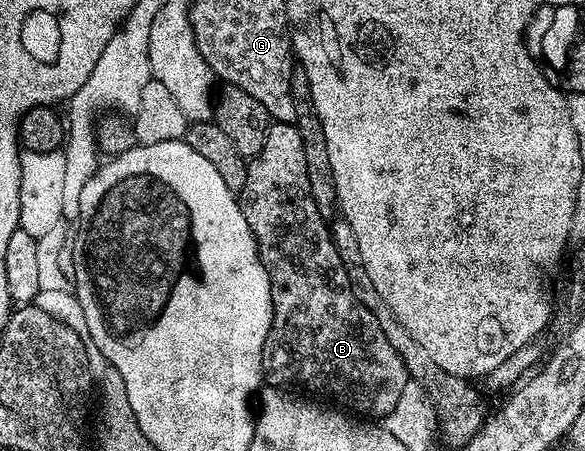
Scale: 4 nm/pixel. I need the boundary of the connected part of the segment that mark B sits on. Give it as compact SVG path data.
M270 123L267 130L267 142L263 142L263 150L259 150L259 154L248 161L248 166L247 182L239 194L239 203L243 210L243 218L247 218L247 226L251 226L251 234L257 243L257 253L260 254L263 266L269 275L271 302L273 303L273 325L267 334L267 342L263 346L263 362L261 363L264 383L275 388L293 386L289 384L310 388L311 391L318 392L318 394L313 393L318 397L330 396L333 399L330 401L334 405L361 418L389 416L391 410L395 410L395 402L399 402L399 393L403 391L403 386L407 386L407 382L410 380L409 372L405 368L403 358L399 358L395 346L391 346L391 342L387 342L387 334L383 334L383 326L379 326L375 314L371 314L371 310L367 310L367 306L360 304L351 290L351 282L347 278L347 270L339 258L339 250L333 241L330 225L327 223L326 217L322 216L321 211L315 206L315 198L311 198L311 182L307 182L307 158L303 155L303 138L299 138L296 123Z

